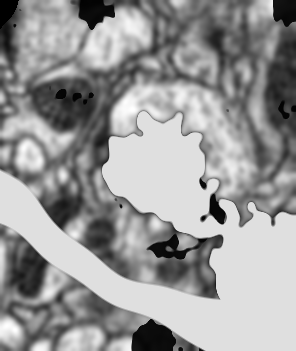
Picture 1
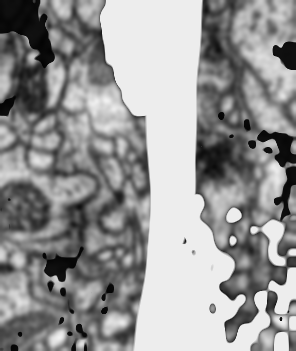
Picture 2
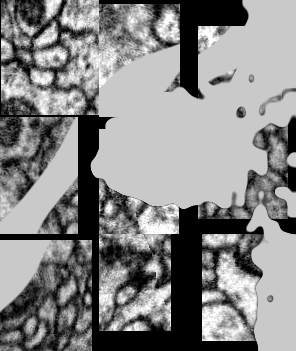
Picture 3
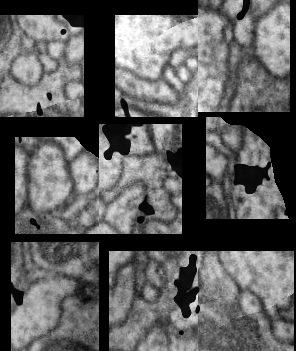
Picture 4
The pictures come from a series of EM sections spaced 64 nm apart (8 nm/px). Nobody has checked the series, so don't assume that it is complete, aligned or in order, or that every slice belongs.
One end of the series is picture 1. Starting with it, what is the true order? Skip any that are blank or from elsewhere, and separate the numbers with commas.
1, 4, 2, 3

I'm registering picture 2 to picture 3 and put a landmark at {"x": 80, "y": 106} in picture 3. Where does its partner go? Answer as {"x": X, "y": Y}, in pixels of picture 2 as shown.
{"x": 94, "y": 188}

